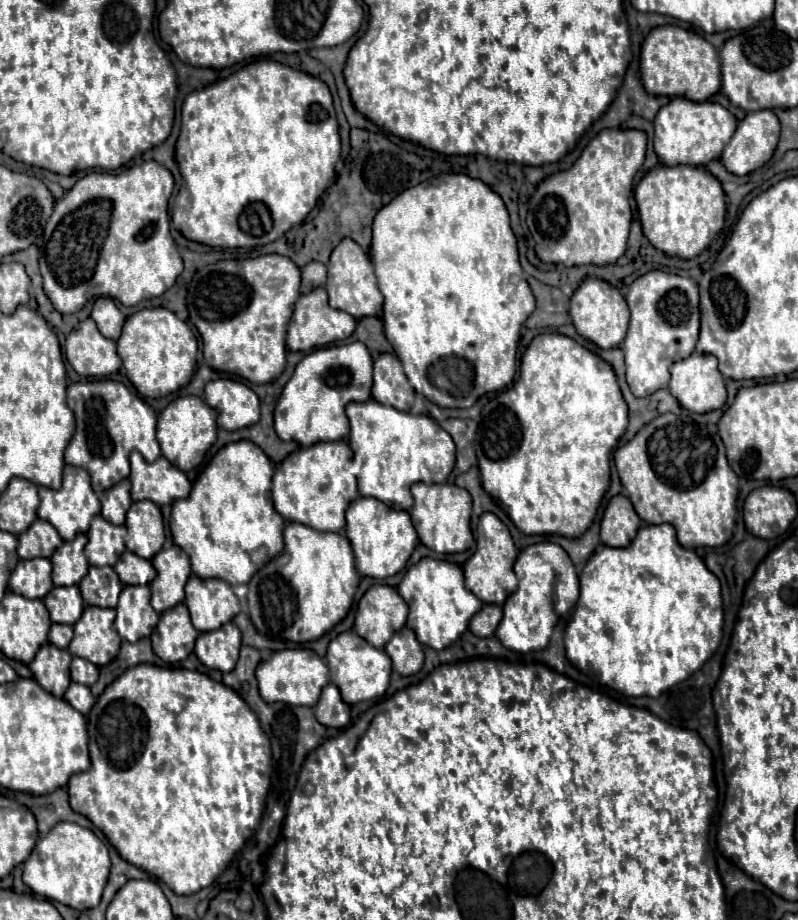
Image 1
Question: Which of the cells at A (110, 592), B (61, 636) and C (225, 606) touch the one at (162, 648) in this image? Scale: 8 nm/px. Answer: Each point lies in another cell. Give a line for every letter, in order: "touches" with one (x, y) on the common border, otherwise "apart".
A: apart
B: apart
C: touches (190, 616)

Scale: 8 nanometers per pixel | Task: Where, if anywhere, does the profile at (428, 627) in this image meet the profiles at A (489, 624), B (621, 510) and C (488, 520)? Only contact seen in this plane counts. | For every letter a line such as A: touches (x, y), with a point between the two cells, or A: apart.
A: touches (473, 615)
B: apart
C: touches (468, 588)

